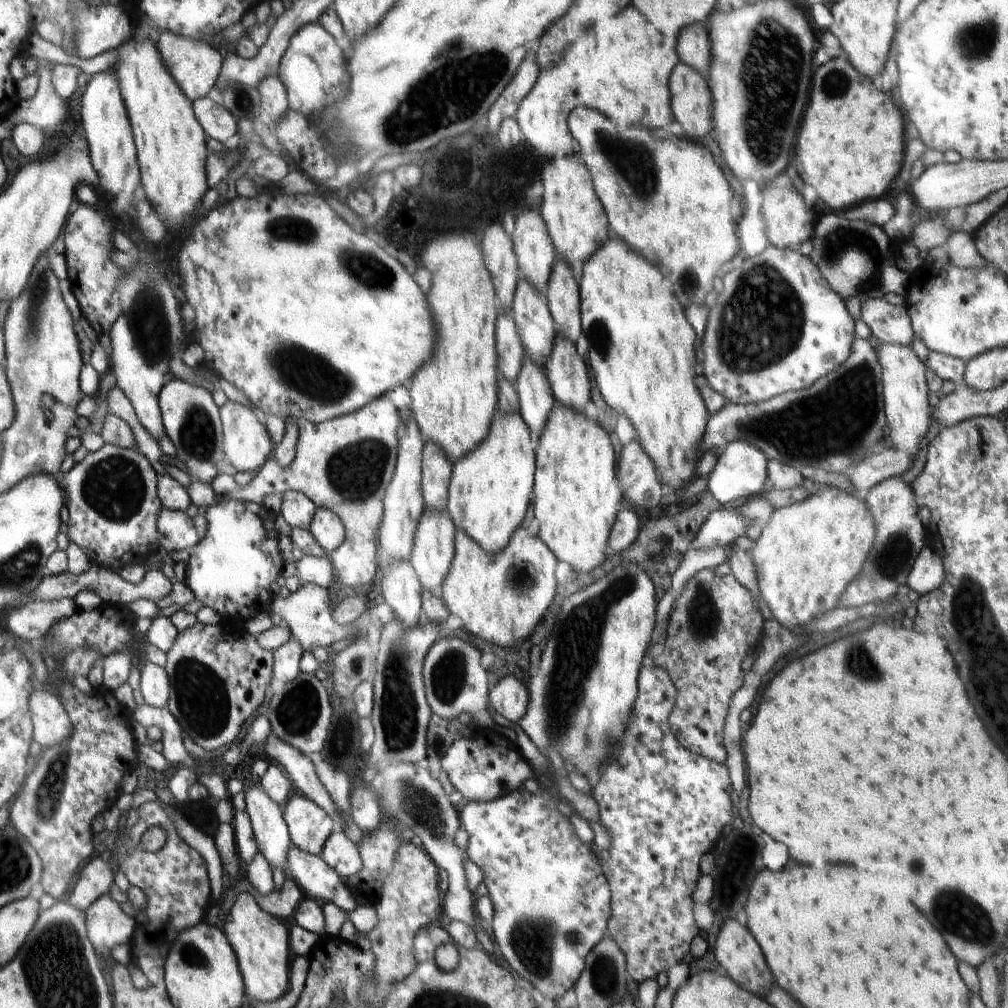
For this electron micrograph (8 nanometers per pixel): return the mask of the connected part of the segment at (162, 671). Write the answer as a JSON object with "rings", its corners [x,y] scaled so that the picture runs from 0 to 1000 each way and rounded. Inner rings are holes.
{"rings":[[[145,656],[138,673],[138,685],[145,698],[165,701],[171,685],[165,663]]]}

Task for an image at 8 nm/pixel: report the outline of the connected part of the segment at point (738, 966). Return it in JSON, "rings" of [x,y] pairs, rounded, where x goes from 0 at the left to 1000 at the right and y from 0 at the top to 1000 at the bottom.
{"rings":[[[729,910],[719,913],[715,919],[710,932],[709,949],[713,956],[720,960],[721,967],[730,976],[752,988],[759,988],[762,976],[766,974],[764,960],[760,958],[758,946],[752,935],[746,931],[742,920],[734,917]]]}

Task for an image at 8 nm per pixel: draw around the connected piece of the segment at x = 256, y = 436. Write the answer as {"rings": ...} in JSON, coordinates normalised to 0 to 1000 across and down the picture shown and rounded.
{"rings":[[[225,398],[218,406],[221,449],[230,464],[238,468],[256,468],[269,454],[272,445],[264,424],[253,411],[242,402]]]}

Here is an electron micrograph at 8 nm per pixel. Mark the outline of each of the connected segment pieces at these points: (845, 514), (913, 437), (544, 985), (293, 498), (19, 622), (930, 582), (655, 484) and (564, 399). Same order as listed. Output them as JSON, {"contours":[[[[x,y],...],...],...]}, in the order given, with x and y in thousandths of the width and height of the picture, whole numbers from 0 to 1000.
{"contours":[[[[814,481],[794,498],[767,506],[762,520],[755,526],[745,553],[750,563],[752,585],[766,611],[787,625],[797,622],[808,612],[829,602],[832,591],[844,575],[853,569],[867,540],[869,521],[855,489],[841,489],[825,481]]],[[[875,340],[870,354],[874,363],[876,394],[880,413],[880,428],[883,442],[898,448],[902,453],[910,454],[911,441],[924,421],[924,402],[921,398],[918,361],[907,346],[889,340]]],[[[520,780],[502,787],[500,790],[492,791],[485,795],[464,795],[455,807],[457,820],[464,826],[465,834],[461,841],[463,851],[466,852],[479,865],[479,875],[483,881],[483,887],[489,897],[488,921],[490,922],[490,933],[498,944],[498,948],[504,956],[516,966],[520,972],[524,972],[532,982],[540,988],[549,992],[557,988],[567,987],[570,974],[577,966],[580,959],[580,950],[583,945],[597,933],[602,925],[602,917],[606,908],[606,881],[602,871],[597,865],[597,856],[591,848],[588,836],[579,836],[573,832],[569,818],[563,811],[556,807],[554,803],[555,794],[544,785],[536,784],[535,787],[527,787]]],[[[283,486],[280,489],[280,514],[289,524],[298,523],[306,525],[314,502],[299,488]]],[[[73,594],[28,596],[10,607],[6,619],[12,627],[10,630],[23,636],[40,637],[40,632],[46,632],[54,620],[75,607]]],[[[923,542],[917,543],[903,564],[900,573],[901,581],[916,590],[933,581],[937,574],[935,555]]],[[[627,437],[616,446],[616,454],[611,469],[619,492],[633,504],[655,502],[660,487],[654,479],[643,450],[637,448],[633,437]]],[[[551,330],[540,366],[553,399],[579,410],[586,396],[585,378],[581,362],[573,352],[570,341],[558,330]]]]}

